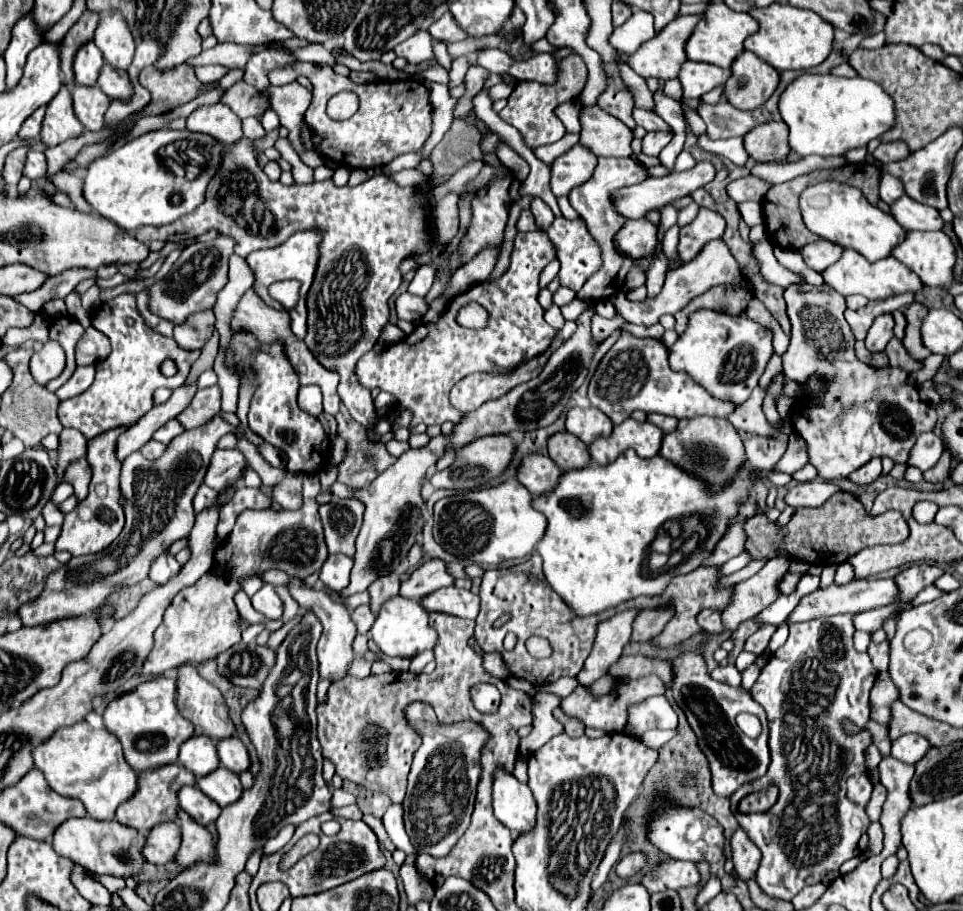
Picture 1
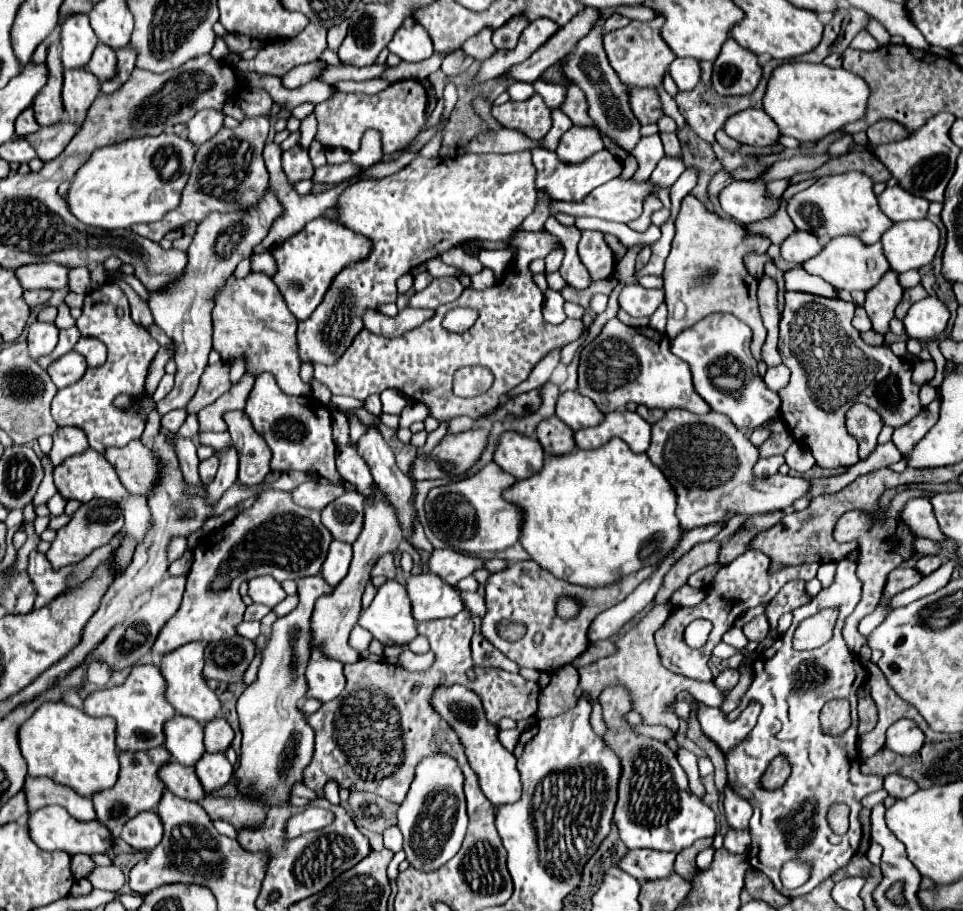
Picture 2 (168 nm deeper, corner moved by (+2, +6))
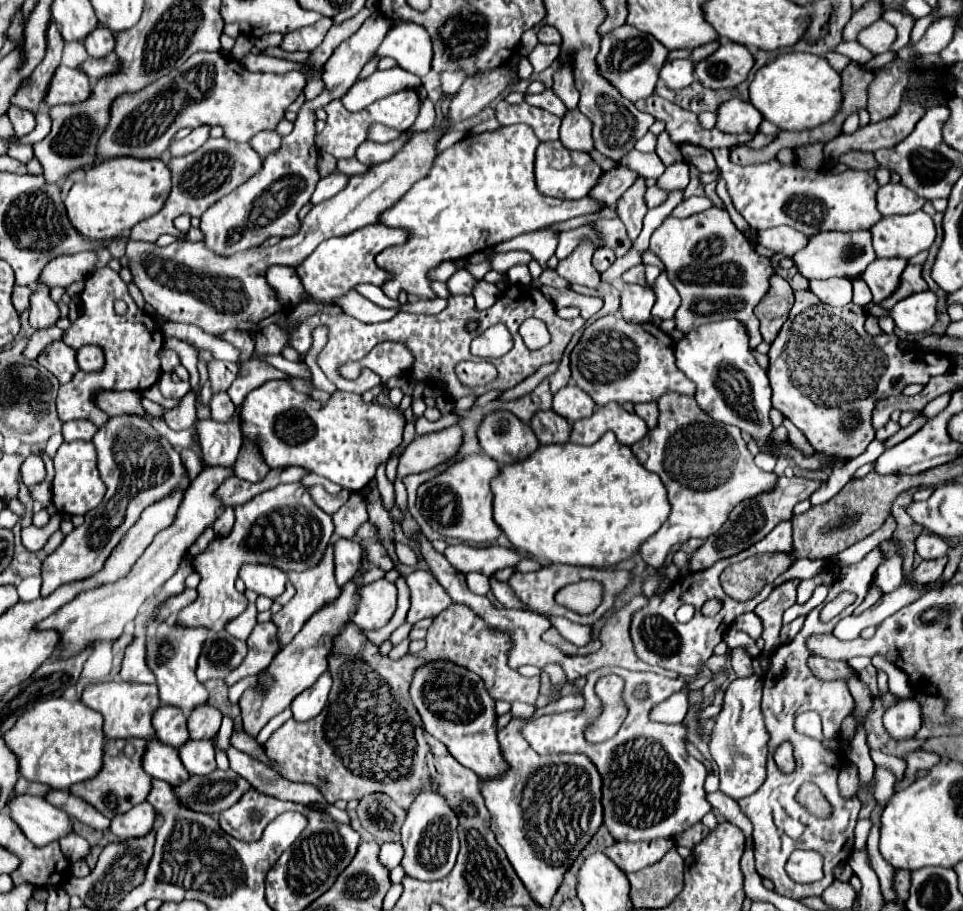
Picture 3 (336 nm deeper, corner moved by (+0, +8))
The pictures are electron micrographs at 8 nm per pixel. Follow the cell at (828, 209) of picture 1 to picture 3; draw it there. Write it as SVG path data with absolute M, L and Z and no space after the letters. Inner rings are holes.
M726 148L712 152L734 208L744 220L758 230L772 226L792 226L806 236L832 230L870 230L882 220L876 208L876 192L880 184L874 174L860 170L844 170L842 174L822 174L818 170L804 170L798 164L780 164L776 160L764 164L738 166L728 160Z

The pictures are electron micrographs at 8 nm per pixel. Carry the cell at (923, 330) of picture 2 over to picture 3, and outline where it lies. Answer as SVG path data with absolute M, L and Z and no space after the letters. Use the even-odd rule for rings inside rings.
M926 290L898 302L890 310L890 316L902 332L920 334L936 324L938 320L936 306L938 306L938 296L932 290Z

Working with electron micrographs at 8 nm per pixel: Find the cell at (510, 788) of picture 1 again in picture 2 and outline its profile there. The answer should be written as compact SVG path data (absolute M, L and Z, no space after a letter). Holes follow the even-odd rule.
M454 684L448 688L436 688L436 692L432 694L432 708L434 708L434 712L438 712L438 716L442 720L446 720L450 724L450 728L454 732L458 732L460 742L464 744L468 764L476 772L478 782L480 782L480 790L484 792L484 796L494 806L520 800L522 782L520 782L520 774L516 768L516 758L512 752L508 752L500 744L498 728L494 724L490 724L488 718L484 716L484 708L482 708L480 698L474 696L472 690Z

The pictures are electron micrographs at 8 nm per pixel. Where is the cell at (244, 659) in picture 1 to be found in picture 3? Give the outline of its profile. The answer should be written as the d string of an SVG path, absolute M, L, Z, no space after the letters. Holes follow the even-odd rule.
M210 632L198 658L196 676L200 682L212 678L226 678L234 668L240 666L248 648L246 642L222 632Z

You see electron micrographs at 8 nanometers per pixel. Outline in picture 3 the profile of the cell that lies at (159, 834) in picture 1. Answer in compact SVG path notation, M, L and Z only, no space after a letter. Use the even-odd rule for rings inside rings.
M142 802L134 806L130 812L118 814L118 818L112 820L110 828L112 834L124 842L124 840L148 836L154 828L154 820L156 820L156 810L148 802Z

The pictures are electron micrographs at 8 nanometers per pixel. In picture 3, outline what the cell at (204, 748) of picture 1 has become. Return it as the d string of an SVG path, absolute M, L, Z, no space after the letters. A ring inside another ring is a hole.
M160 706L158 712L154 712L154 728L156 728L156 738L172 748L180 748L190 740L188 716L186 712L174 706L172 708Z

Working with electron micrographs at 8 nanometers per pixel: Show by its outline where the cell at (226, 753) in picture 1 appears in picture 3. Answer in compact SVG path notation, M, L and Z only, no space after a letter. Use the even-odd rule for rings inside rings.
M206 704L206 706L198 706L198 710L194 710L190 714L190 736L194 740L212 740L222 724L222 714L220 710L216 710L214 706Z

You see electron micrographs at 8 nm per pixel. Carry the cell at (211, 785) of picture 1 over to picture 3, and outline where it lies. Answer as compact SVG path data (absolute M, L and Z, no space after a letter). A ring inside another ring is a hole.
M190 740L190 742L186 742L186 746L180 746L178 752L180 752L182 764L186 766L186 770L190 774L208 776L218 768L216 758L214 758L214 744L212 742Z

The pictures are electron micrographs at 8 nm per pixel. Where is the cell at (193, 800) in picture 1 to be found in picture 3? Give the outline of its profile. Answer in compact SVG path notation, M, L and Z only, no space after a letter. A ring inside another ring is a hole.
M156 738L150 740L150 746L146 748L146 758L142 758L142 766L152 778L164 780L172 786L178 786L186 782L186 778L190 778L180 760L178 750L162 742L156 742Z

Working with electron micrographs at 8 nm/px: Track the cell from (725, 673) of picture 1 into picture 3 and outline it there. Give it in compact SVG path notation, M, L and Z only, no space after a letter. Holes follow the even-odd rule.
M758 676L736 678L728 684L724 692L722 712L716 718L710 752L720 768L720 792L724 792L734 800L752 794L766 779L766 754L770 734L764 726L764 718L760 712L760 698L762 698L762 680ZM760 742L762 742L762 756L760 756Z

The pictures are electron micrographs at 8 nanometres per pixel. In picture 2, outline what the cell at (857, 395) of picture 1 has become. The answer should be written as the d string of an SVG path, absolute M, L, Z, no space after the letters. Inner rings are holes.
M786 292L786 306L780 320L780 340L778 352L782 356L782 364L790 368L790 382L780 396L780 416L786 422L790 434L796 442L802 442L810 448L814 460L822 468L848 468L858 460L858 442L848 434L844 420L846 412L852 404L862 402L882 416L884 424L892 424L892 428L900 428L908 424L914 416L920 414L922 406L918 400L920 386L912 382L914 366L902 358L898 358L890 346L870 346L866 344L858 330L852 326L856 306L846 300L828 300L822 296L806 294L806 292Z

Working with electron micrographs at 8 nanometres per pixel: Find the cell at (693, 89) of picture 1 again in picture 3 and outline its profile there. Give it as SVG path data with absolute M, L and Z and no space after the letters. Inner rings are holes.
M668 60L664 68L660 70L660 78L668 84L672 90L680 90L684 86L690 86L696 82L694 78L694 64L686 60Z

